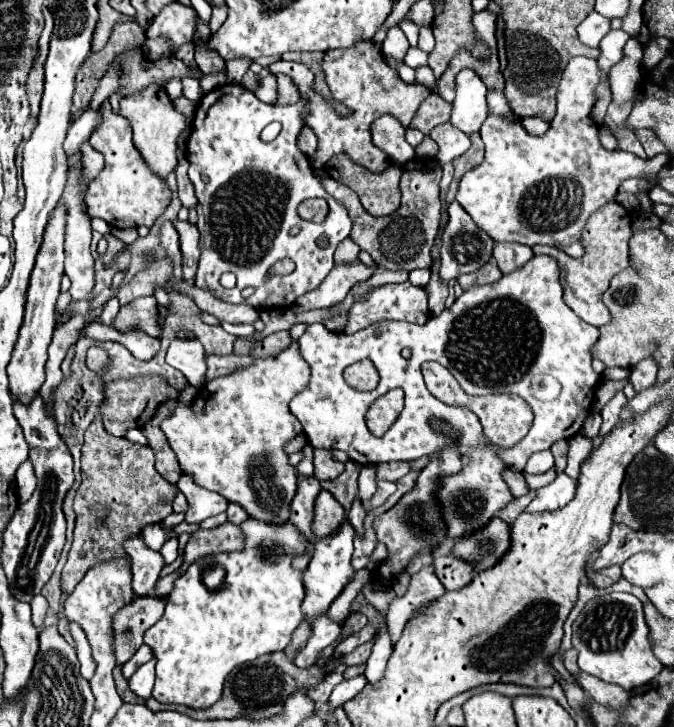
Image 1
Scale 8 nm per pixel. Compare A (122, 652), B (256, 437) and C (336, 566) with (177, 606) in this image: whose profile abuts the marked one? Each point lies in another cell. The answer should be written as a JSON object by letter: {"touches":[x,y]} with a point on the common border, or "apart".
{"A":{"touches":[155,621]},"B":{"touches":[262,521]},"C":{"touches":[304,597]}}

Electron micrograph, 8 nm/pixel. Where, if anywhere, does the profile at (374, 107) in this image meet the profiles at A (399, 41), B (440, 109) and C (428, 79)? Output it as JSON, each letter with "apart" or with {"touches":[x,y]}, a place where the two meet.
{"A":{"touches":[382,50]},"B":{"touches":[416,110]},"C":{"touches":[424,86]}}

